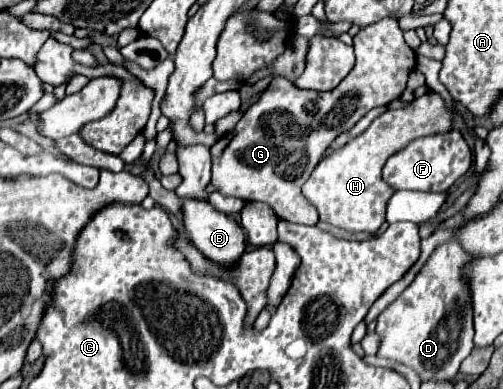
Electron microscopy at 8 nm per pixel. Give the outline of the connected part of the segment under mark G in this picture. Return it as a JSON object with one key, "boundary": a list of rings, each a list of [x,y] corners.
{"boundary":[[[387,16],[361,28],[359,34],[353,36],[353,46],[347,46],[333,36],[313,36],[309,40],[305,70],[295,82],[299,88],[287,78],[271,74],[271,84],[225,138],[227,144],[215,142],[211,146],[211,184],[225,196],[269,204],[281,220],[317,224],[317,210],[305,200],[301,186],[341,132],[351,130],[371,108],[387,106],[401,96],[413,68],[415,52],[403,40],[403,30],[397,18]]]}

